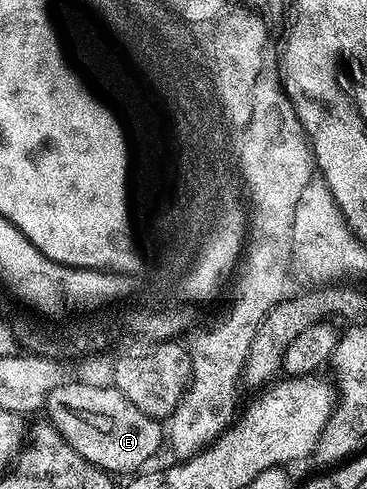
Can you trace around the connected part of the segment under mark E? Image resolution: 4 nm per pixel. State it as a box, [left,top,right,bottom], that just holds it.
[48,386,164,473]

